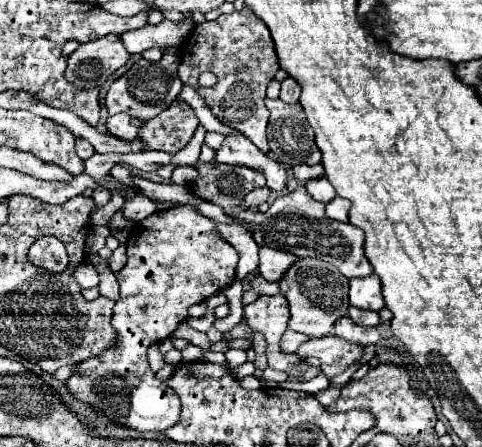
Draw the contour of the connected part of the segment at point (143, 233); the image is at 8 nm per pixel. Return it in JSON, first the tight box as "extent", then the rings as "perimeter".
{"extent":[66,205,238,431],"perimeter":[[[180,205],[156,211],[132,227],[126,243],[128,261],[116,273],[120,299],[114,307],[112,325],[118,331],[118,341],[102,355],[76,365],[66,387],[78,399],[136,431],[164,431],[178,423],[180,399],[150,369],[146,351],[150,343],[170,337],[188,317],[192,305],[224,291],[234,281],[238,253],[218,235],[216,225],[214,219],[204,217],[198,209]]]}

